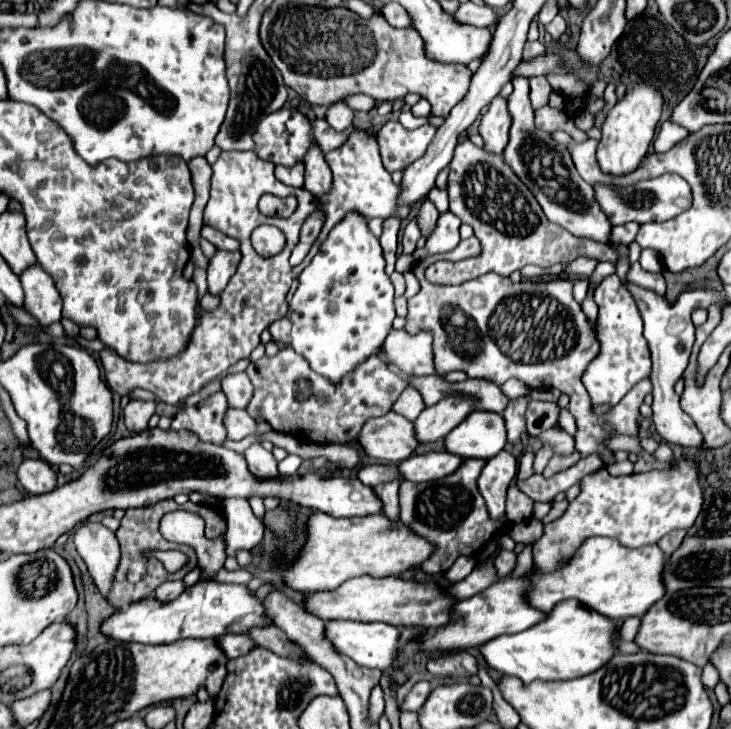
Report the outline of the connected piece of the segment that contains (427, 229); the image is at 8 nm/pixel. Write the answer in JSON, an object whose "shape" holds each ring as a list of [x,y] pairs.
{"shape":[[[424,200],[422,208],[420,208],[420,216],[418,216],[418,228],[424,238],[430,238],[430,234],[436,228],[436,222],[438,222],[438,210],[434,208],[434,204],[430,200]]]}

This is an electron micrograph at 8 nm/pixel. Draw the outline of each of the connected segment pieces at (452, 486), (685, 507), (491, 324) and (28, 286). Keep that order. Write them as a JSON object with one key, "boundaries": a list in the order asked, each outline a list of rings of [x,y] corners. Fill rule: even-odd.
{"boundaries":[[[[468,458],[462,462],[458,472],[436,482],[414,484],[404,480],[400,484],[400,522],[406,524],[410,532],[434,544],[434,552],[420,566],[426,574],[444,574],[458,556],[476,556],[482,552],[484,544],[494,538],[494,532],[498,532],[498,522],[490,520],[476,486],[482,466],[484,462],[480,458]]],[[[678,460],[670,470],[652,470],[614,478],[598,468],[580,480],[580,494],[568,504],[564,516],[544,526],[544,536],[534,544],[534,564],[552,572],[564,564],[588,536],[608,536],[626,548],[656,544],[676,528],[690,528],[702,510],[702,480],[690,460]]],[[[488,272],[480,278],[468,280],[460,286],[438,286],[426,282],[418,274],[420,292],[408,300],[406,332],[430,330],[434,334],[434,362],[438,374],[462,370],[468,378],[482,378],[502,386],[512,376],[522,380],[528,388],[558,388],[570,398],[570,408],[576,418],[576,450],[582,458],[598,454],[604,466],[612,466],[614,450],[606,448],[606,440],[618,434],[636,436],[638,410],[646,394],[650,394],[650,380],[638,382],[618,406],[608,414],[598,416],[592,410],[590,396],[580,382],[586,366],[598,356],[600,342],[596,338],[596,322],[590,322],[580,304],[572,296],[572,280],[554,278],[550,282],[522,280],[514,284],[510,278]]],[[[36,264],[20,276],[24,288],[24,310],[36,318],[42,328],[62,320],[62,298],[54,288],[54,282]]]]}

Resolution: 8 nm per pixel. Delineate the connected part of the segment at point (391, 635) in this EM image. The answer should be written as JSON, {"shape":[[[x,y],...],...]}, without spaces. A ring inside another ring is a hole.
{"shape":[[[330,620],[326,622],[326,640],[330,642],[330,646],[342,654],[352,658],[356,664],[366,666],[366,668],[378,668],[378,670],[386,670],[392,666],[392,662],[396,660],[396,644],[398,644],[398,628],[392,624],[382,624],[382,622],[372,622],[372,624],[364,624],[364,622],[352,622],[352,620]]]}

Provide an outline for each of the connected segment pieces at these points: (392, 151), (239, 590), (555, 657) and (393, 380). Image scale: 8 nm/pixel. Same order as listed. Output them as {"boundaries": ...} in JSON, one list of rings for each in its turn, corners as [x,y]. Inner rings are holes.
{"boundaries":[[[[396,120],[386,122],[376,134],[384,168],[388,172],[394,172],[418,160],[426,152],[434,134],[436,134],[436,128],[432,124],[420,126],[416,130],[406,130]]],[[[196,582],[186,588],[176,600],[160,602],[150,596],[140,604],[130,604],[126,610],[118,610],[114,616],[100,624],[100,632],[106,638],[140,644],[170,644],[182,638],[216,638],[220,634],[246,634],[252,626],[266,626],[272,620],[264,614],[262,600],[256,598],[246,586]]],[[[562,600],[556,604],[542,624],[534,624],[518,634],[498,636],[480,646],[480,652],[490,668],[502,676],[516,676],[524,684],[532,680],[572,680],[586,676],[602,668],[616,652],[616,624],[614,620],[600,616],[584,608],[578,600]]],[[[282,346],[276,356],[264,356],[246,368],[254,384],[254,396],[248,404],[248,414],[254,420],[266,420],[276,432],[294,434],[314,444],[346,444],[356,440],[362,424],[368,418],[384,416],[392,410],[408,380],[390,370],[386,362],[372,354],[354,372],[346,374],[338,384],[318,376],[302,356],[290,346]]]]}

